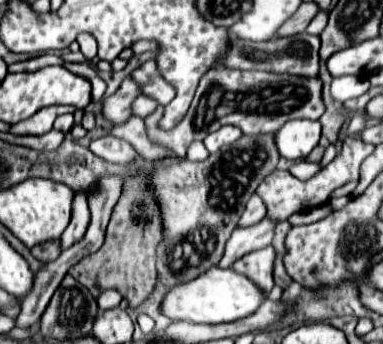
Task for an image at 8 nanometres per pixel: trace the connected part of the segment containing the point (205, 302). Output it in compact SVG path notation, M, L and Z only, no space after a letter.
M213 266L211 270L205 270L203 274L199 274L199 278L191 282L171 286L163 296L161 312L173 322L187 320L195 324L225 324L253 314L263 300L267 300L267 296L249 278L243 278L231 268L223 270Z

